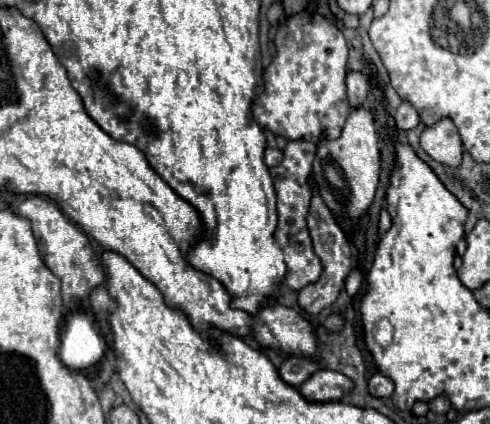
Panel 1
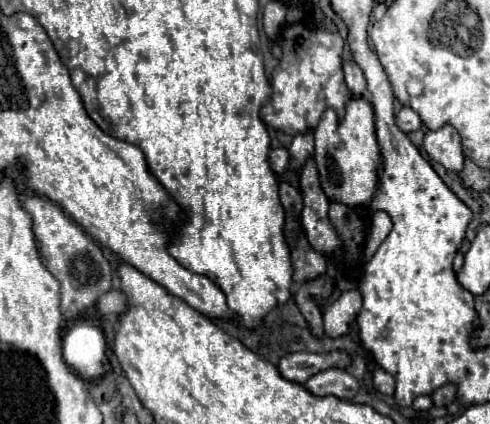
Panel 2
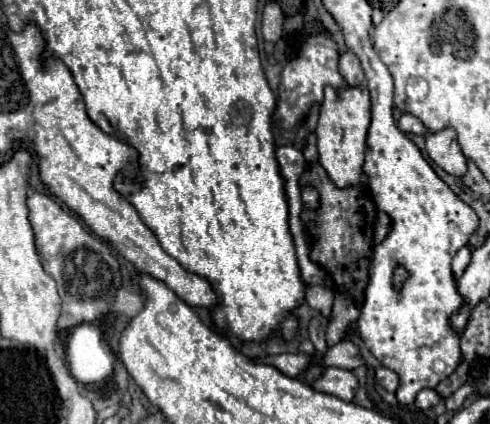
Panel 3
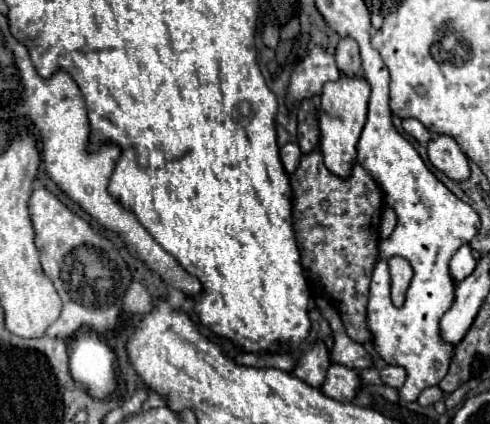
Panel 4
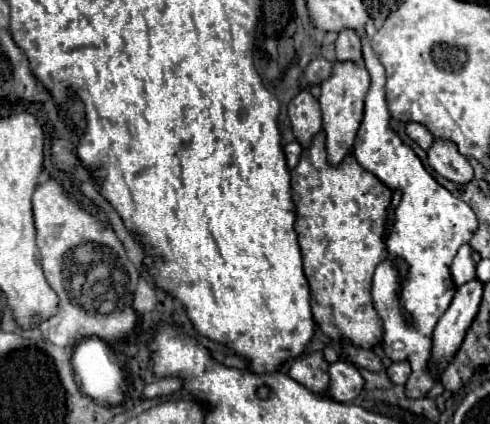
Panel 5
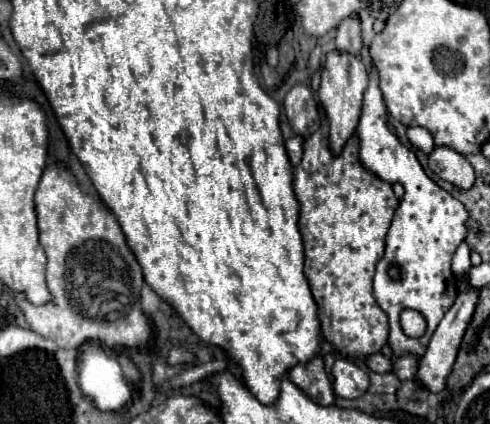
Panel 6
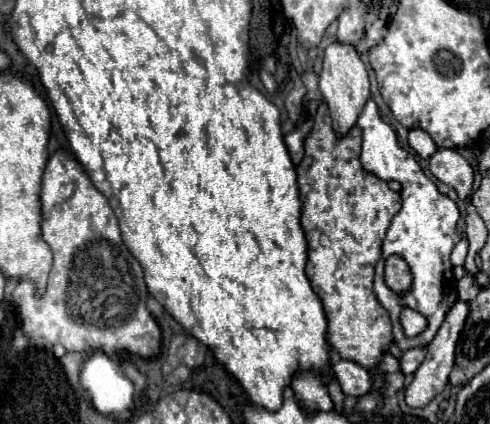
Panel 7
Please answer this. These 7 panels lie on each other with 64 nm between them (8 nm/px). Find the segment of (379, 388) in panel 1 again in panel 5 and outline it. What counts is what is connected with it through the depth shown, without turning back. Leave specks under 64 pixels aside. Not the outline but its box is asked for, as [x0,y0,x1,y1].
[386,362,410,384]

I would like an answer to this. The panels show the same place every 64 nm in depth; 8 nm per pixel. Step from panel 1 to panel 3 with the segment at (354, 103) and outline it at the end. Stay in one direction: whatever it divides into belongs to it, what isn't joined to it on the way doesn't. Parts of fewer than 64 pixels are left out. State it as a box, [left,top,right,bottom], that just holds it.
[340,50,366,86]

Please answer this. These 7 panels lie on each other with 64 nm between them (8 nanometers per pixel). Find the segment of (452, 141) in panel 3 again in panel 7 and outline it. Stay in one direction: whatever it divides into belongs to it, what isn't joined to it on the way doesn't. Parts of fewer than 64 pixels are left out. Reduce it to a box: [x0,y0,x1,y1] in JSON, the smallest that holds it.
[428,148,474,200]

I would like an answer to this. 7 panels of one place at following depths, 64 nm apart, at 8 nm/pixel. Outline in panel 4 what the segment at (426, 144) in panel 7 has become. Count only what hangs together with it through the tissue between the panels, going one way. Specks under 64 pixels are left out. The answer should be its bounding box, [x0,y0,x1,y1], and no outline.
[402,118,430,142]

